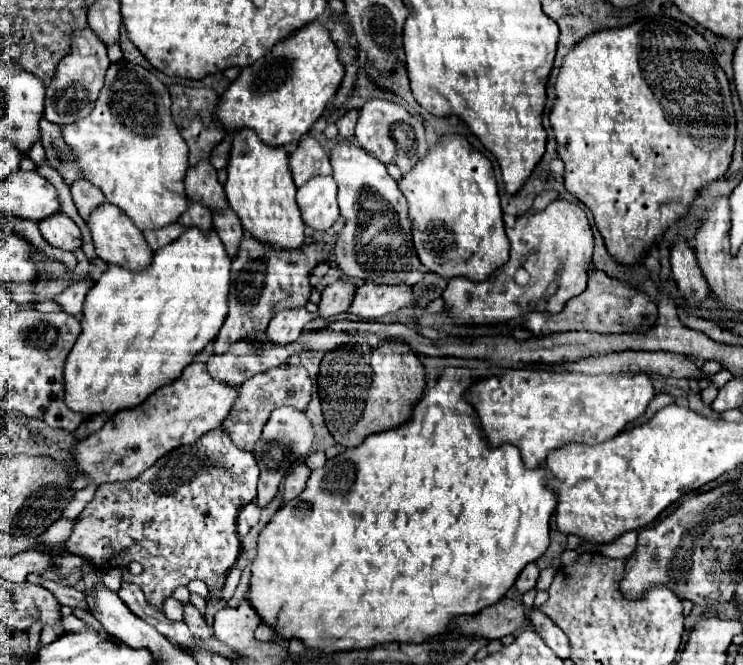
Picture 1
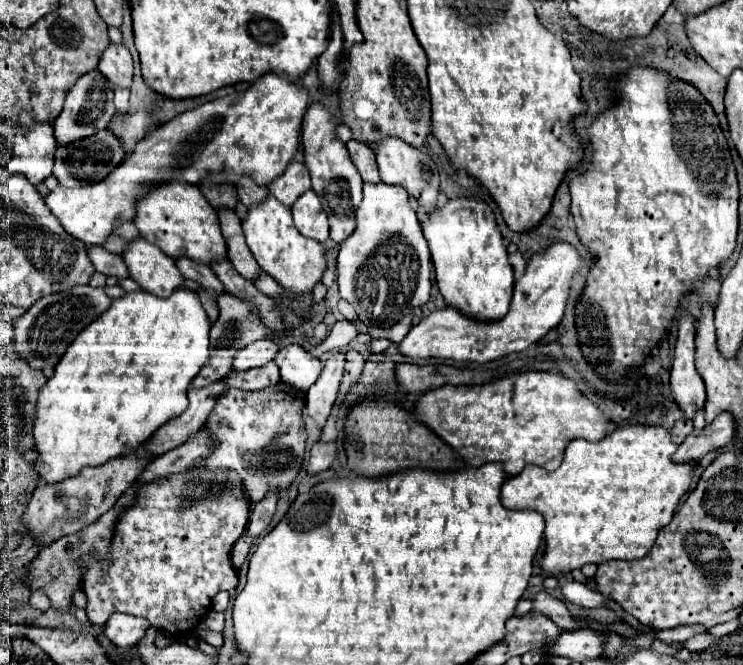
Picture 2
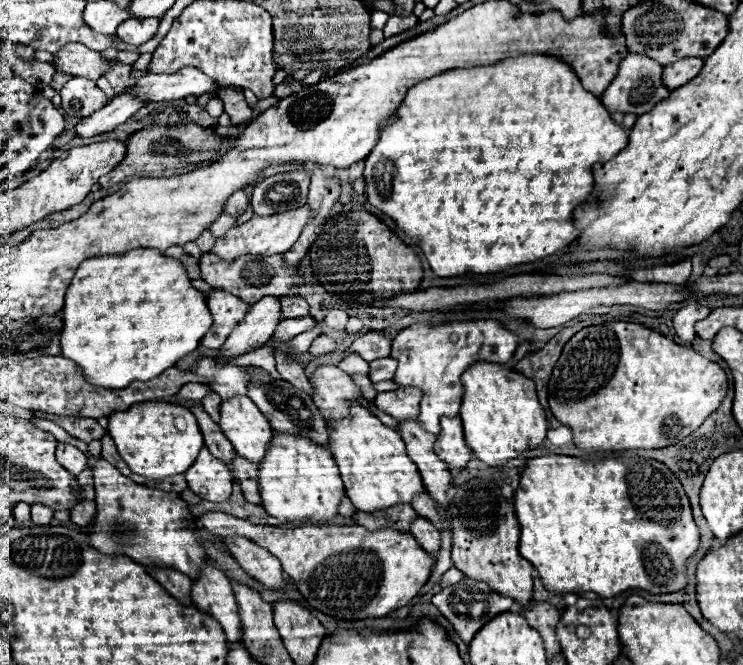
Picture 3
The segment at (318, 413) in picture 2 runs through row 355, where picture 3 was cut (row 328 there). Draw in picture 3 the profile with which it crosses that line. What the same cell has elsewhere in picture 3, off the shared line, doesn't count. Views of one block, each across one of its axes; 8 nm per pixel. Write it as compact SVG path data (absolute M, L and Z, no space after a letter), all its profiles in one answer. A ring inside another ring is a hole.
M330 310L328 316L324 318L324 324L332 330L344 330L346 322L348 322L348 314L344 310Z

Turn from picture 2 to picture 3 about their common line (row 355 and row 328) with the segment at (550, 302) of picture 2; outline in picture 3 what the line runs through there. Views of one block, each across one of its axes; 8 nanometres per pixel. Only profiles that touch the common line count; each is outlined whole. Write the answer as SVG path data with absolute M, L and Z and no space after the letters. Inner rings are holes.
M468 320L468 322L416 322L396 334L392 354L398 360L394 382L400 386L416 386L424 392L418 420L422 426L438 434L442 416L456 416L462 404L464 388L460 376L474 362L506 364L518 346L518 336L500 320Z

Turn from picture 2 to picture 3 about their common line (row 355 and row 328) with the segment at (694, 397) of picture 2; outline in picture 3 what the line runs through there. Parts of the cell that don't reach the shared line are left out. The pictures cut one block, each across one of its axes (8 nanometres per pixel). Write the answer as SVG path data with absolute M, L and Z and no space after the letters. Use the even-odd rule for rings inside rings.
M690 304L686 308L680 308L672 320L674 324L674 330L676 330L676 336L684 342L690 342L696 338L696 332L694 332L694 324L698 320L704 320L706 316L710 314L710 308L708 306L700 306L700 304Z

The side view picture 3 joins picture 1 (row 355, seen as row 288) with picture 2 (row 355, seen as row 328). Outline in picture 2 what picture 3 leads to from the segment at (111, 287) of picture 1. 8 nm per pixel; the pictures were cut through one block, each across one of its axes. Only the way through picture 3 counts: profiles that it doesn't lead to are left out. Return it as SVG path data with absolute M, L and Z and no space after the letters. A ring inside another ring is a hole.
M178 288L170 298L154 298L152 294L140 290L140 292L128 292L124 298L118 298L112 302L112 306L90 326L86 326L76 340L68 346L68 350L64 352L64 356L60 358L54 376L48 378L48 382L40 388L38 392L38 400L36 400L36 414L34 414L34 450L38 452L38 458L34 460L32 468L34 472L48 484L54 482L62 482L66 478L78 476L80 470L84 466L102 466L108 460L120 458L124 456L124 452L128 452L130 448L138 448L140 444L144 444L160 426L164 426L168 420L180 416L186 406L188 406L188 398L186 398L186 390L192 382L192 378L198 374L200 366L204 366L204 362L208 360L208 316L200 304L200 298L196 292L188 290L188 288Z

